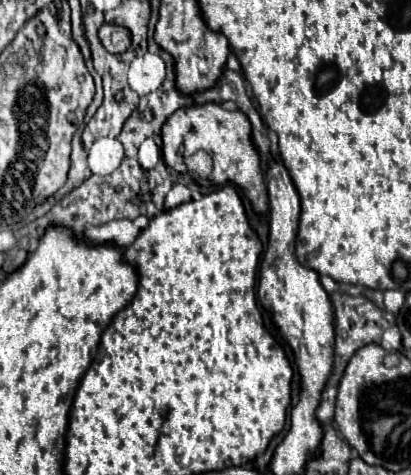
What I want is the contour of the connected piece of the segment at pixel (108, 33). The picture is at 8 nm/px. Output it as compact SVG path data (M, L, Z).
M102 24L102 30L98 30L98 36L104 48L112 54L120 54L130 46L130 32L116 24Z

